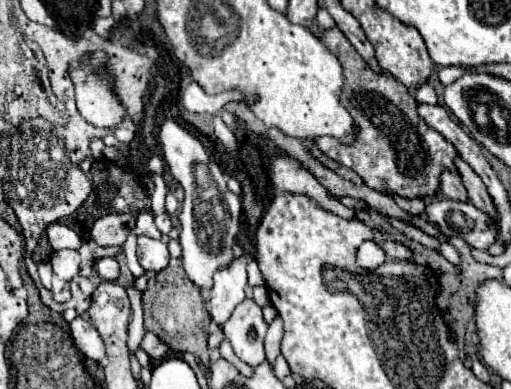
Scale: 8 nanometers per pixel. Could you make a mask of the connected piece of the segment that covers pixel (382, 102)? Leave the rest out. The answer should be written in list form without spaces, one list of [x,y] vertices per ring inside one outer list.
[[[335,27],[329,31],[317,31],[319,39],[329,47],[333,55],[343,65],[345,85],[341,93],[341,103],[349,109],[355,123],[359,125],[355,145],[341,145],[333,137],[319,137],[317,147],[335,163],[353,169],[367,187],[385,193],[389,197],[433,197],[441,185],[441,173],[453,169],[453,175],[459,175],[453,161],[459,157],[453,143],[445,141],[441,133],[421,121],[417,113],[417,101],[409,89],[389,73],[375,73],[369,69],[369,63],[349,45],[347,37]]]

